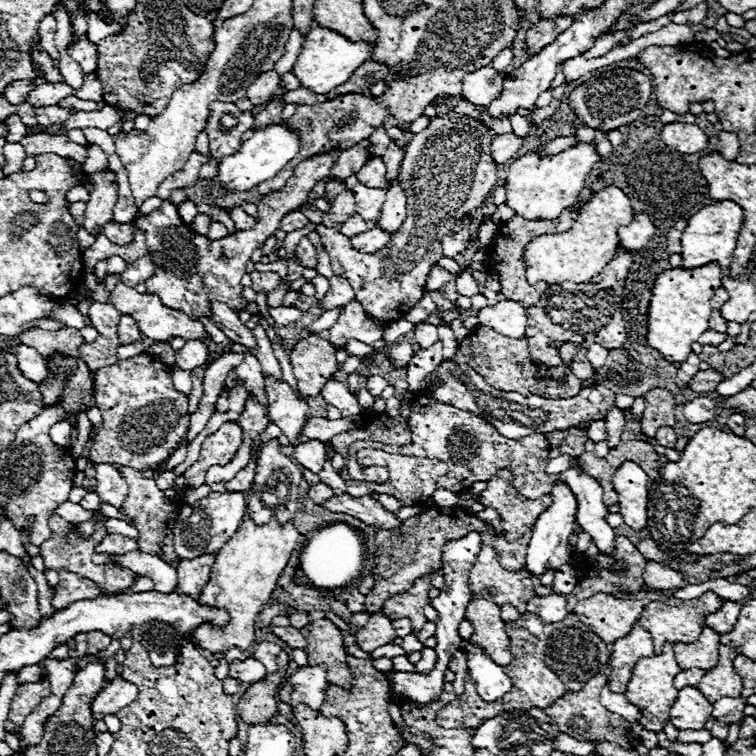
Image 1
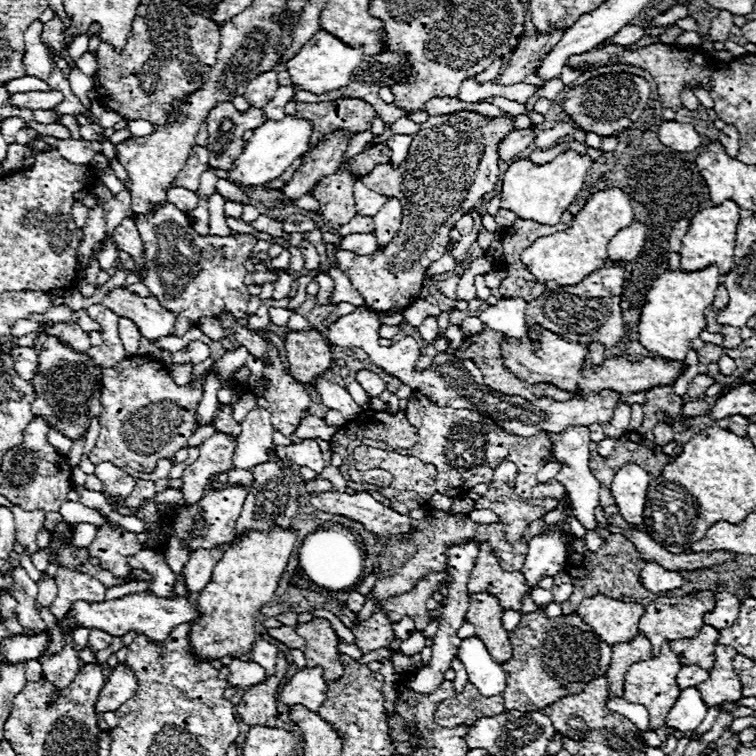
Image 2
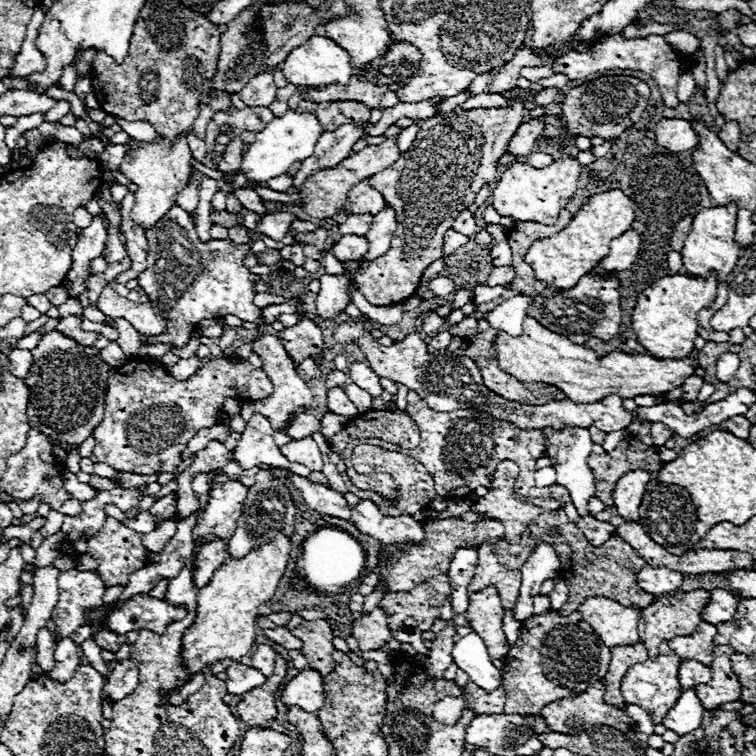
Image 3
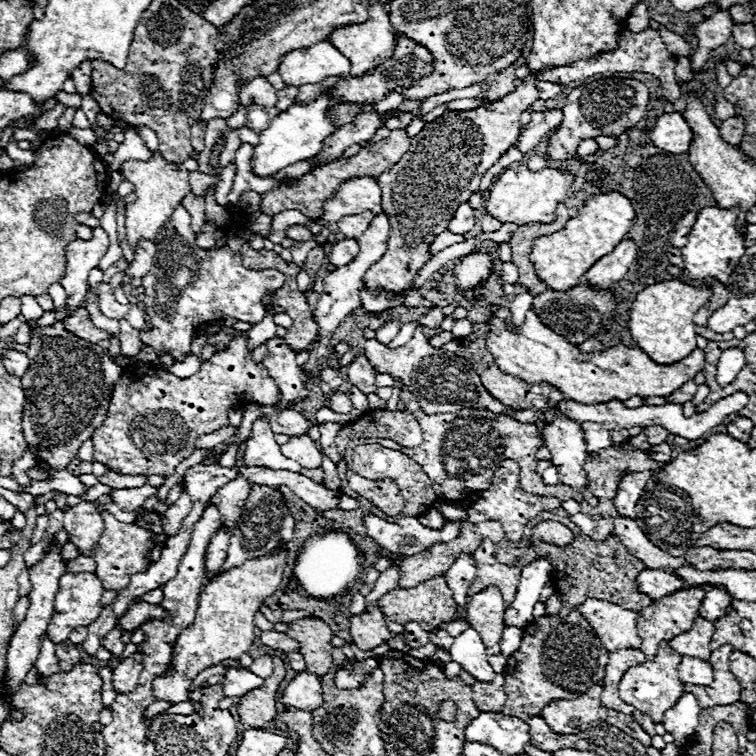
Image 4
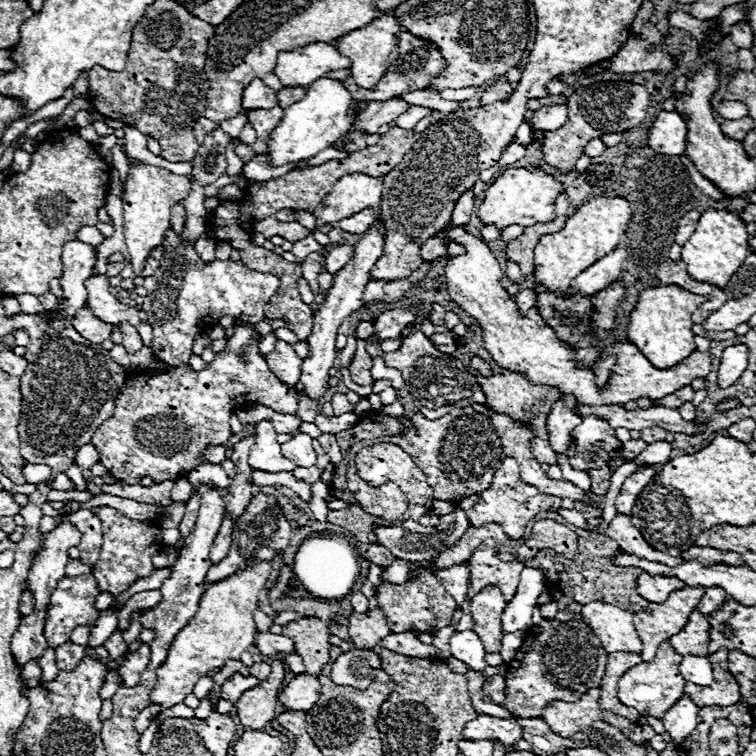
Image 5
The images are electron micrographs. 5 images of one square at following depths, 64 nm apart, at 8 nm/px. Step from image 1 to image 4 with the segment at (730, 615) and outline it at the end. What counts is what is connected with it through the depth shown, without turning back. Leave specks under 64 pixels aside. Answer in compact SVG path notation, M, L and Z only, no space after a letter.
M708 588L704 602L702 602L698 612L706 620L714 622L714 620L718 620L720 616L726 614L726 608L730 606L730 602L732 602L732 596L728 596L728 592L724 592L722 588Z

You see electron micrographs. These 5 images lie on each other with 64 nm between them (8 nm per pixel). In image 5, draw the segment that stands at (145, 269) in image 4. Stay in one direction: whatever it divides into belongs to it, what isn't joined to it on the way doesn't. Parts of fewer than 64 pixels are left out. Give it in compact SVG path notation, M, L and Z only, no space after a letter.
M162 250L152 252L152 256L148 258L148 264L146 264L146 268L144 268L144 272L142 272L140 276L142 276L142 278L144 278L144 276L152 276L152 274L160 268L160 260L162 260L162 256L164 256Z

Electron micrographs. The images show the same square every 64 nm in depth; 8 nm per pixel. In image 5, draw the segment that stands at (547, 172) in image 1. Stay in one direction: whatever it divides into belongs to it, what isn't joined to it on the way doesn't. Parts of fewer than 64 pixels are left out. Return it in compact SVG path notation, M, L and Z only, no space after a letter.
M508 168L504 170L492 186L484 192L482 204L478 206L478 220L482 224L492 224L498 230L504 230L512 224L518 226L532 226L538 222L548 222L554 216L556 196L560 196L562 184L556 182L552 176L536 170L528 172L526 168Z

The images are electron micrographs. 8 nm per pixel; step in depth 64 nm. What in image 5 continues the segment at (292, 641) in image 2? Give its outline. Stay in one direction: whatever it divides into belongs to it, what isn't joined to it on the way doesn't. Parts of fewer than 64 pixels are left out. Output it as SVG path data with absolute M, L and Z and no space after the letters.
M262 632L256 638L256 646L264 656L272 656L278 652L286 652L286 654L294 654L294 642L288 636L280 636L280 634L270 634L270 632Z

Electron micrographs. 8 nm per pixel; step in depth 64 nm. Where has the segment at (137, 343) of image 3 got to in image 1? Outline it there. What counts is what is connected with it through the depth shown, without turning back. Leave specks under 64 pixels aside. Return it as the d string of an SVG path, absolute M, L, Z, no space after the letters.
M122 314L120 324L118 324L118 338L120 338L120 344L124 344L124 346L142 338L142 332L140 332L140 328L132 316Z

